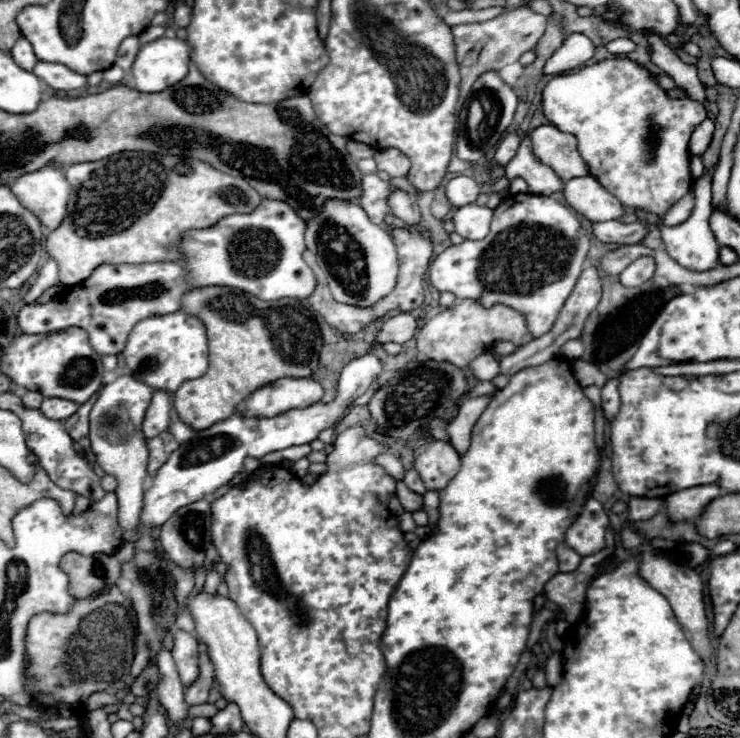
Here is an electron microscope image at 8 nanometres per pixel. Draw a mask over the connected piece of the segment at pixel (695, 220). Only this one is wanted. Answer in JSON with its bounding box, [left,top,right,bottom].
[635,172,719,272]

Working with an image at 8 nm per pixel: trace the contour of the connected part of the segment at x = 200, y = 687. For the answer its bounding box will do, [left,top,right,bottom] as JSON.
[185,642,215,706]

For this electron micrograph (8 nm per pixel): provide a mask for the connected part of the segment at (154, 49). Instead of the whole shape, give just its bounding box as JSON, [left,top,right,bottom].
[133,38,191,92]

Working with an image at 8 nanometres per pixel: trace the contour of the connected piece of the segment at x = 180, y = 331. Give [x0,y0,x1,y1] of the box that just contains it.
[121,312,207,392]

